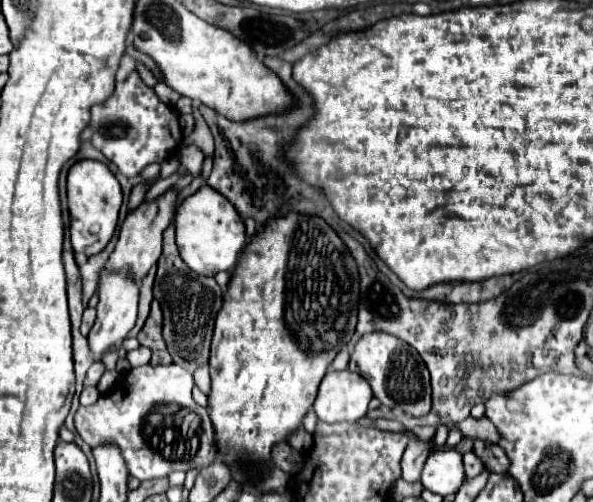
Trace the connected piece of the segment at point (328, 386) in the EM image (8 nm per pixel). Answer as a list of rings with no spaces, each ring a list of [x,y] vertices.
[[[349,370],[327,372],[313,410],[317,412],[317,418],[327,424],[357,422],[367,414],[371,398],[371,386],[359,374]]]

